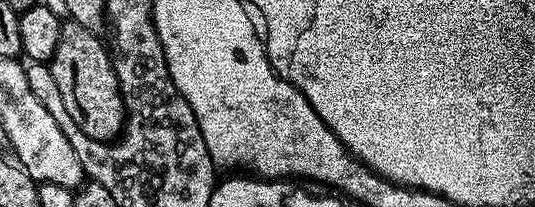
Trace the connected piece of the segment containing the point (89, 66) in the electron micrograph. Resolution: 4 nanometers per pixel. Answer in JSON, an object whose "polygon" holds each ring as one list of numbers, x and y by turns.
{"polygon":[[64,19,61,38,57,42,57,50,50,58,49,67,53,82,57,82,57,90,65,102,65,110,69,110,73,122,77,122,77,126,81,126,89,138,111,142,123,130,123,95,108,45,104,41,102,44,99,39,96,33,85,30,85,26,76,20]]}

